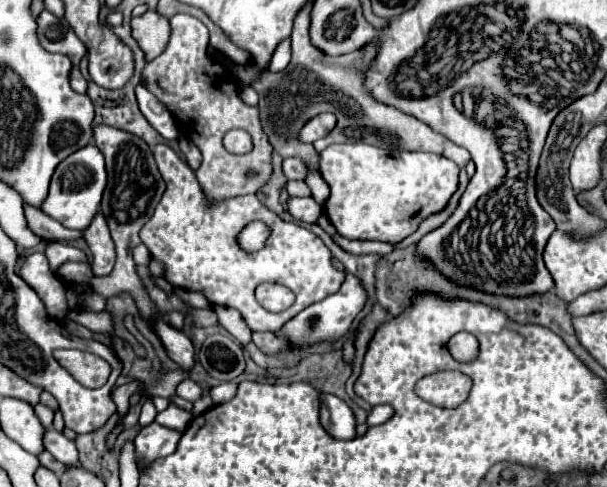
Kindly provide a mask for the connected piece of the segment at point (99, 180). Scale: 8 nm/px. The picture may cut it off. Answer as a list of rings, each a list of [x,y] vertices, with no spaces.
[[[91,142],[85,148],[73,152],[71,156],[67,156],[59,164],[59,168],[55,170],[55,174],[51,178],[49,196],[47,196],[45,204],[41,206],[41,210],[47,216],[51,216],[53,220],[61,222],[65,228],[85,230],[85,226],[89,226],[91,218],[97,214],[97,206],[101,202],[105,184],[107,184],[105,160],[103,160],[103,154],[99,152],[99,148]]]

